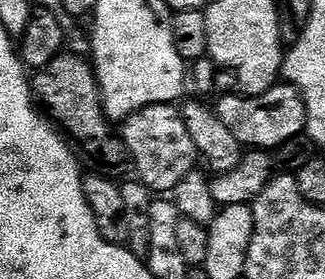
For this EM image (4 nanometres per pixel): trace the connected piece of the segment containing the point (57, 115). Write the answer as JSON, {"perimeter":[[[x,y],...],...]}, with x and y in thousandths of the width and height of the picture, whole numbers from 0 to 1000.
{"perimeter":[[[212,183],[182,190],[172,211],[160,211],[160,226],[148,226],[148,240],[102,265],[98,344],[129,416],[163,448],[191,487],[191,509],[222,538],[255,595],[280,591],[274,602],[289,613],[351,613],[338,606],[363,606],[375,588],[391,588],[388,516],[375,509],[366,466],[326,416],[314,380],[314,330],[302,323],[302,276],[289,262],[286,229],[265,204],[240,204]]]}

